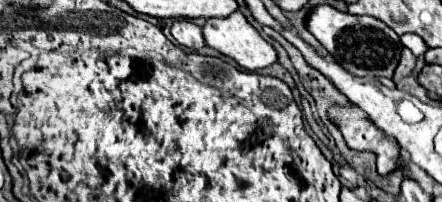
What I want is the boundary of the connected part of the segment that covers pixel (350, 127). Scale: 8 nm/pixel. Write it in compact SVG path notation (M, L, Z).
M331 107L329 119L335 121L347 141L347 145L355 151L373 151L377 155L377 171L381 175L395 169L395 161L399 157L399 145L389 141L373 123L357 109Z

